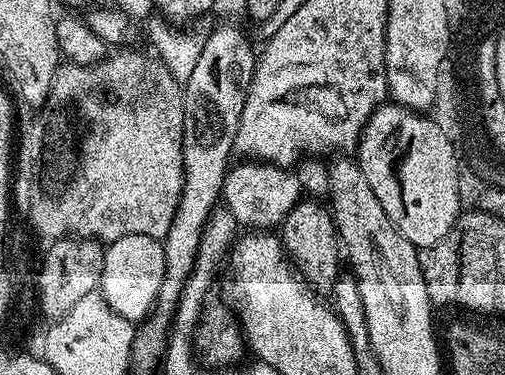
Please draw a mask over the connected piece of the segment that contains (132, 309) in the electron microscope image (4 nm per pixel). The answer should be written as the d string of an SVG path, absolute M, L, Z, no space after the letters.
M121 236L121 240L106 243L102 251L102 263L98 293L102 294L107 307L125 321L138 324L151 313L165 272L165 254L162 241L153 236Z

